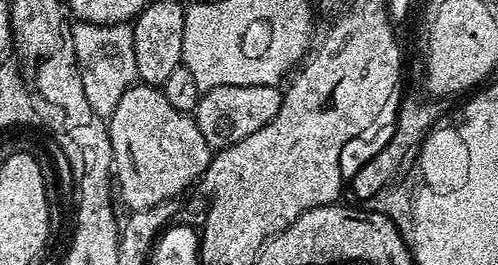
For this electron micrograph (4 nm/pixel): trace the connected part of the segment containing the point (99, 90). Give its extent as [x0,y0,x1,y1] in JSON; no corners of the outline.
[72,21,137,116]

